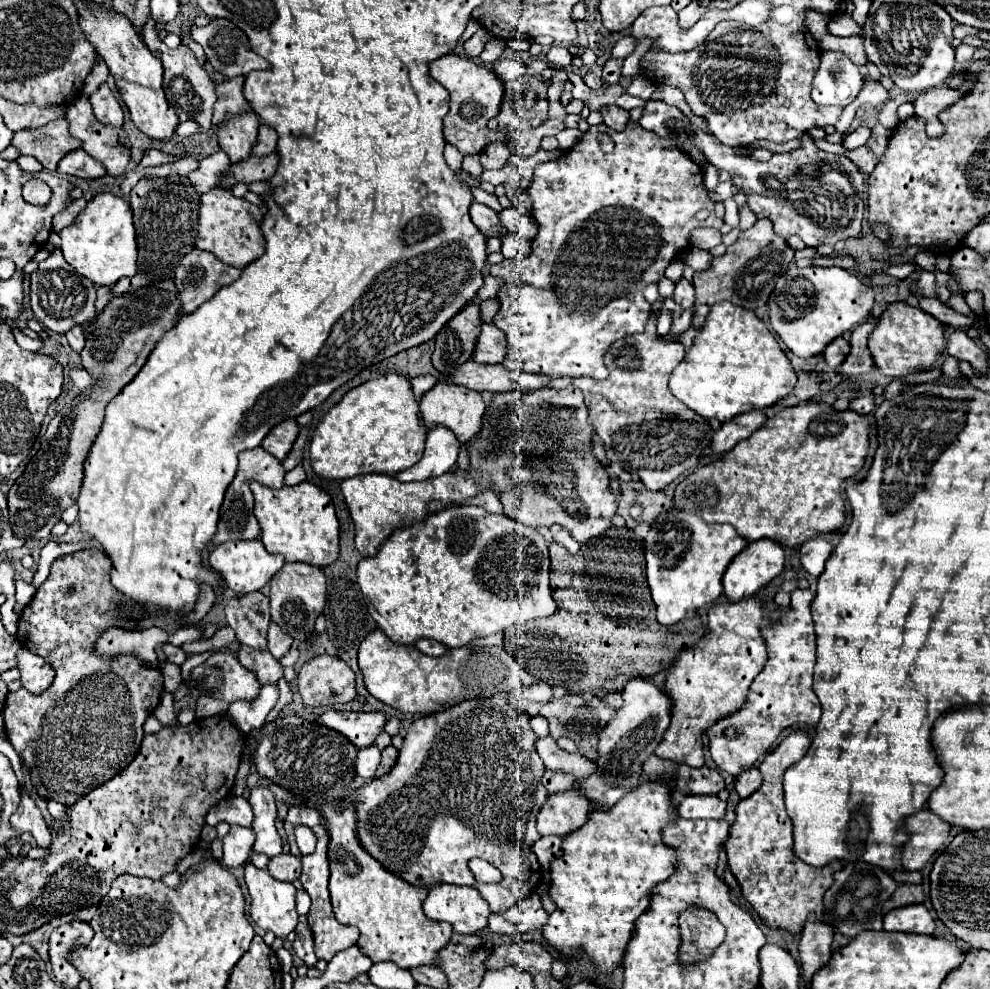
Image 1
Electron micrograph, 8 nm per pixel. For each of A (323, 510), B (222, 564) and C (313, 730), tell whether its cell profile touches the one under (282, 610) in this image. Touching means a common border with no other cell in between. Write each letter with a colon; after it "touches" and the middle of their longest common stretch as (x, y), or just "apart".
A: touches (304, 562)
B: touches (276, 572)
C: apart

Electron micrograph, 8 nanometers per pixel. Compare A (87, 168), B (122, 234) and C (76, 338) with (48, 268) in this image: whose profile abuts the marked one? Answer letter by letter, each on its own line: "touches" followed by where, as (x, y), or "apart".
A: apart
B: touches (73, 267)
C: touches (73, 326)

